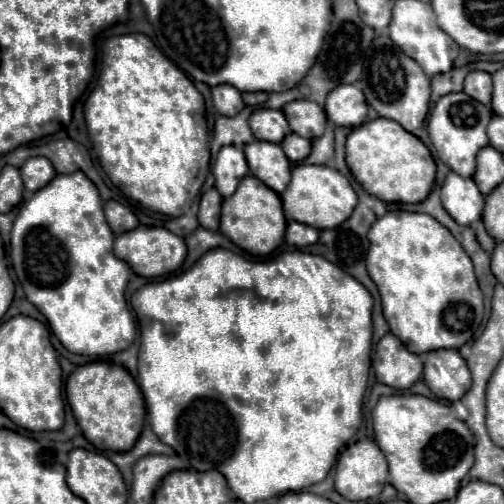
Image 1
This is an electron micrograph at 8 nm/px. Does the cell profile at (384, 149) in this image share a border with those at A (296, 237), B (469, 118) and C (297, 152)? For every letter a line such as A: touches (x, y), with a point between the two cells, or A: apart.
A: apart
B: touches (434, 155)
C: apart

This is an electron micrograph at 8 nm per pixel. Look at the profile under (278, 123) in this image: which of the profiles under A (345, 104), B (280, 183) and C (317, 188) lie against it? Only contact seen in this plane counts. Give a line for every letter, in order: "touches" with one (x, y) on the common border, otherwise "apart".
A: apart
B: touches (267, 141)
C: apart

